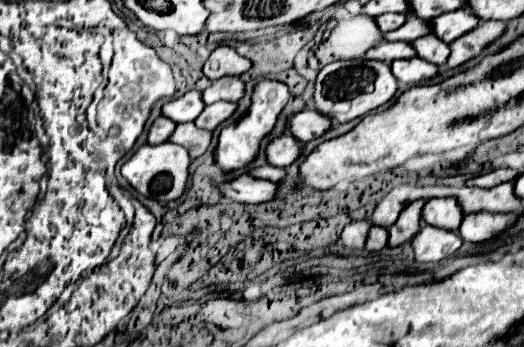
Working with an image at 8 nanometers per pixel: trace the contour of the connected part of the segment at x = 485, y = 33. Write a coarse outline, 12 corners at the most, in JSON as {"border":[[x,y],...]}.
{"border":[[481,22],[451,42],[447,68],[477,58],[505,34],[507,24]]}

